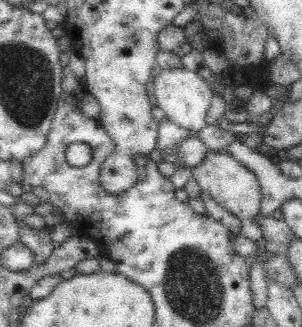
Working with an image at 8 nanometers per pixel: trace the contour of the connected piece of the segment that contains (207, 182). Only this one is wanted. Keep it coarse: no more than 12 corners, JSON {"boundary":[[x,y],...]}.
{"boundary":[[226,151],[191,168],[200,190],[242,221],[258,216],[255,174]]}

